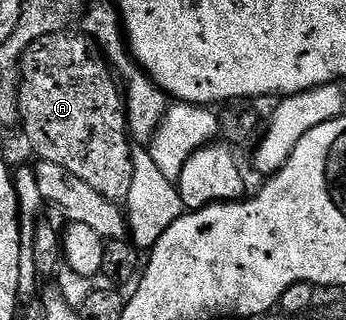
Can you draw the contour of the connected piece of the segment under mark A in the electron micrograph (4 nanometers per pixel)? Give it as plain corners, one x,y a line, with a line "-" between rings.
68,29
41,37
37,41
33,41
33,45
29,45
29,49
23,54
23,61
19,65
19,118
21,128
23,127
24,133
27,134
28,141
35,146
40,160
53,165
61,165
61,169
69,169
69,173
81,177
81,181
85,181
88,185
93,185
93,189
97,189
97,193
101,193
101,197
120,205
126,204
129,188
133,186
133,173
135,172
133,169
133,140
127,130
127,104
123,102
123,93
118,78
111,69
111,64
108,63
106,56
103,55
94,39
83,34
82,30

